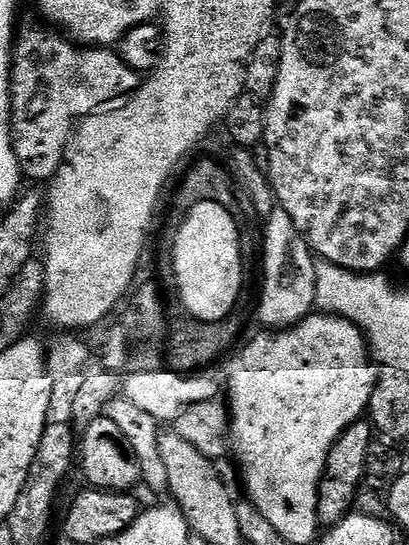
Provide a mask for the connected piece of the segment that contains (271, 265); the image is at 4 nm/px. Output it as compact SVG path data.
M275 209L265 223L266 256L262 259L262 300L258 303L258 315L266 326L263 328L285 329L315 310L316 259L286 211Z

